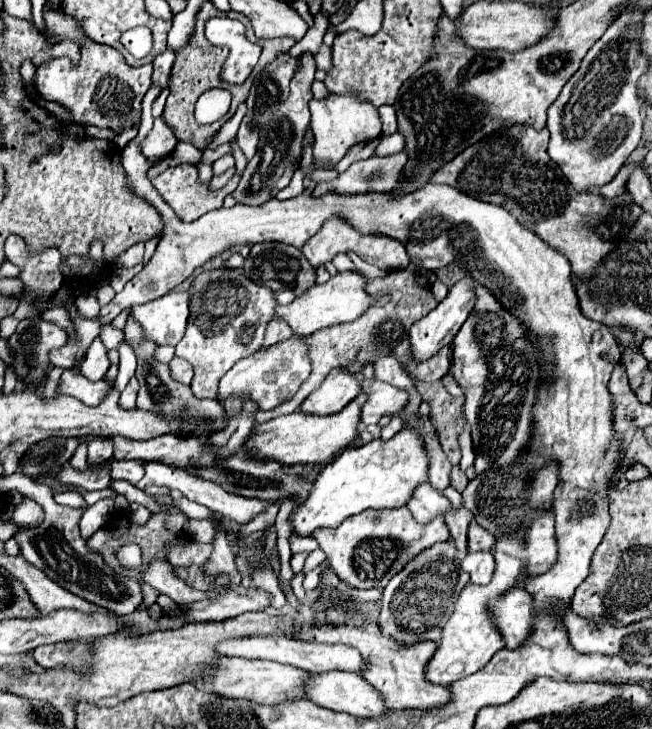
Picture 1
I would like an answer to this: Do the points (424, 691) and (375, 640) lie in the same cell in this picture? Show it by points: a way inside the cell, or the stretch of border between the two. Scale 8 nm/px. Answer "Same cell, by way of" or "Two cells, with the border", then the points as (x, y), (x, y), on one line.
Same cell, by way of (400, 663)

